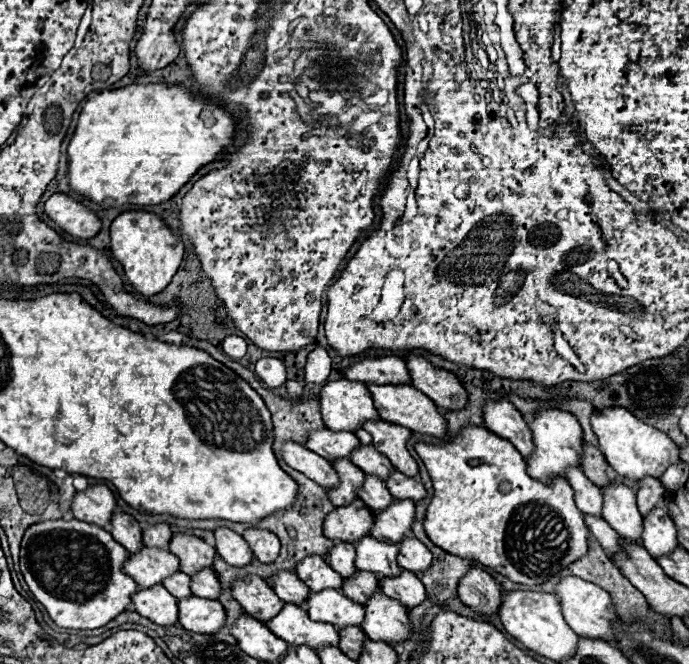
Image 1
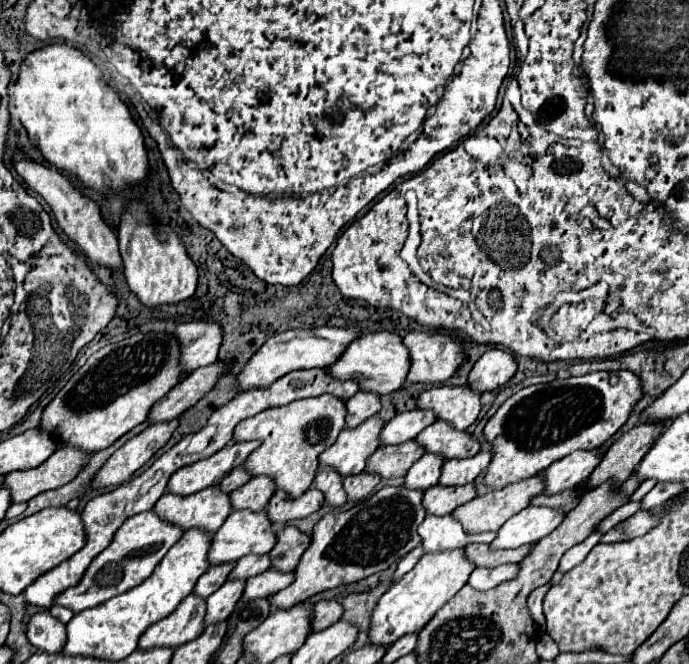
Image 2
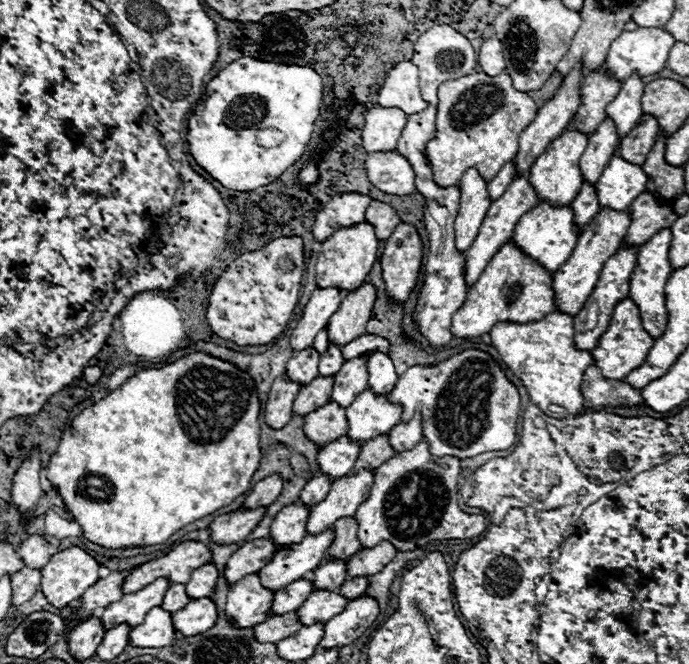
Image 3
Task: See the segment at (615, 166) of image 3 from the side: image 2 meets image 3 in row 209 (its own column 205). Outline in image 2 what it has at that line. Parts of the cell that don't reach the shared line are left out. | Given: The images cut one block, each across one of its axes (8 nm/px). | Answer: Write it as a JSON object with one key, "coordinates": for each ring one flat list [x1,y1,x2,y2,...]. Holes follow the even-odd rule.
{"coordinates":[[228,580,224,582,222,588,218,588,212,596,206,598,206,616,204,616,204,624,210,626,210,624,218,624,218,622,224,622,236,602,240,600,244,592,244,580]]}

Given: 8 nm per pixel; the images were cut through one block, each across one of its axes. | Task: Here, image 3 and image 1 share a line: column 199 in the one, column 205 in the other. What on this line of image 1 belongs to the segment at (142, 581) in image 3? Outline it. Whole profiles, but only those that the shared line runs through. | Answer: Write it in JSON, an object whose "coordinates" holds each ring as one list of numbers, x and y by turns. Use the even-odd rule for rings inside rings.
{"coordinates":[[174,534,170,540,168,550,180,558,180,572,194,576,202,568,212,566,218,558,216,548,208,546,204,540,188,534]]}

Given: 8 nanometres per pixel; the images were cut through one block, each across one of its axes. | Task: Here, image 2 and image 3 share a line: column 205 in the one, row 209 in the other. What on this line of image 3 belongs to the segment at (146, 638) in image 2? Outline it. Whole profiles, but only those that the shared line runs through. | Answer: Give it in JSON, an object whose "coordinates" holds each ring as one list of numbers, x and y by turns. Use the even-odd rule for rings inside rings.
{"coordinates":[[602,208,592,220,590,224,582,230,580,234,580,240,570,256,570,260,566,264,562,264,556,272,554,272,554,292,556,292,556,302,558,302,558,310,564,312,564,314,570,314,570,316,576,316,586,298,592,294,596,282,598,282,598,276,606,264,606,260,610,256,614,256,622,242,624,242,624,236,628,232,628,226,630,226,630,212,628,210,612,210,612,208]]}

